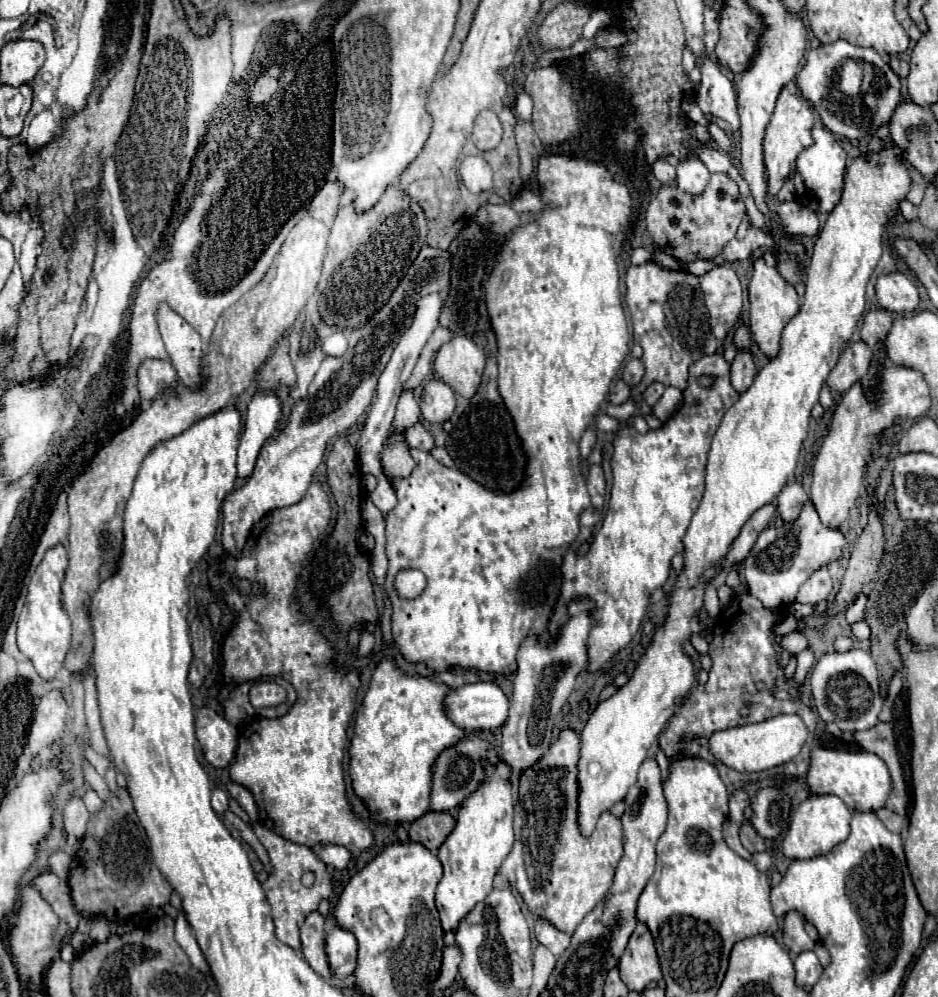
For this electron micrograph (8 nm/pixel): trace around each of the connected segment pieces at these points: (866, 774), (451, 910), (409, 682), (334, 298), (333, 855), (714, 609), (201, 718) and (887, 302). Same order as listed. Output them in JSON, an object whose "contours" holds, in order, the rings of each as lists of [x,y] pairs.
{"contours":[[[[815,748],[811,751],[811,768],[807,774],[807,786],[813,794],[839,796],[853,810],[875,812],[885,806],[885,800],[891,792],[891,778],[885,762],[871,752]]],[[[503,762],[497,766],[485,764],[485,774],[487,780],[461,804],[457,824],[437,854],[445,870],[435,894],[443,932],[455,932],[459,920],[491,892],[493,878],[513,846],[513,788],[509,768]]],[[[383,660],[373,672],[355,718],[349,776],[353,792],[365,802],[375,822],[413,822],[429,810],[431,766],[441,750],[465,738],[465,732],[449,722],[443,712],[443,696],[447,692],[445,684],[437,684],[431,678],[401,674],[389,660]]],[[[389,186],[381,200],[369,208],[367,212],[355,212],[353,202],[345,204],[331,228],[329,244],[327,244],[327,256],[323,262],[323,274],[319,280],[319,290],[323,292],[323,298],[319,300],[319,312],[323,316],[323,322],[329,326],[347,326],[357,328],[361,326],[375,310],[387,304],[391,292],[403,278],[403,270],[413,264],[419,250],[425,246],[427,240],[427,218],[423,208],[417,200],[411,200],[405,192],[399,192],[399,186]]],[[[343,846],[327,848],[327,864],[335,866],[337,870],[343,870],[343,868],[347,866],[349,858],[351,858],[351,854],[349,854],[349,850],[347,850],[347,848],[343,848]]],[[[734,564],[733,566],[722,570],[706,588],[704,606],[712,619],[716,619],[724,611],[724,606],[717,595],[718,587],[725,584],[729,570],[737,570],[739,567],[740,564]]],[[[199,708],[195,716],[195,736],[205,760],[215,768],[225,768],[237,750],[237,730],[211,708]]],[[[901,272],[879,276],[875,288],[879,306],[889,312],[913,312],[919,308],[919,290],[915,282]]]]}

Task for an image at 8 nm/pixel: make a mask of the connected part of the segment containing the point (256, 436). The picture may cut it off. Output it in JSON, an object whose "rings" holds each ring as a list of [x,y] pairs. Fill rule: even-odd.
{"rings":[[[259,392],[251,400],[251,404],[247,408],[245,432],[241,436],[239,450],[237,450],[237,478],[245,480],[251,476],[261,446],[279,428],[281,418],[283,418],[281,402],[275,392],[269,392],[269,394]]]}

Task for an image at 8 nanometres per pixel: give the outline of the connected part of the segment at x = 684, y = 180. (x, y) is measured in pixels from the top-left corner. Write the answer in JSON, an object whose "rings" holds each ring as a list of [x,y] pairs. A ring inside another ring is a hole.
{"rings":[[[691,156],[691,158],[685,158],[681,160],[681,164],[677,166],[677,186],[679,190],[683,192],[689,192],[689,194],[701,194],[707,186],[707,180],[709,180],[709,170],[705,168],[705,164]]]}

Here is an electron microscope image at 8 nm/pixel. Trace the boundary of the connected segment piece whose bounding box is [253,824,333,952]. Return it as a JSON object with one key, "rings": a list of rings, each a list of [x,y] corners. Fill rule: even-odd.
{"rings":[[[253,824],[253,830],[255,830],[257,838],[261,840],[261,844],[267,848],[271,864],[273,864],[273,872],[263,882],[263,890],[265,890],[267,902],[271,906],[271,916],[273,916],[273,922],[275,922],[275,936],[283,944],[287,944],[295,952],[299,952],[301,950],[299,928],[301,928],[303,920],[311,912],[317,912],[319,902],[329,898],[329,894],[333,890],[333,884],[331,884],[333,876],[327,872],[323,860],[319,860],[319,856],[315,856],[315,852],[311,852],[311,848],[297,848],[295,842],[289,842],[289,840],[281,838],[279,834],[263,828],[261,824]],[[305,870],[313,870],[315,872],[315,884],[309,886],[309,888],[301,884],[301,874]]]}

